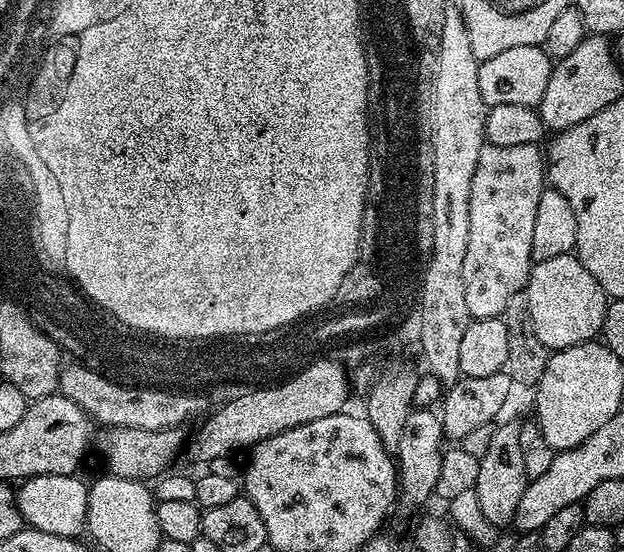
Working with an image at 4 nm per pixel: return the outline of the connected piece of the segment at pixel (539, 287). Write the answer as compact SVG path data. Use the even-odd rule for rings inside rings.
M576 255L547 258L547 262L534 264L523 291L527 294L535 334L539 334L539 342L543 342L545 348L570 348L596 341L601 336L607 297L599 282L591 278L591 270L587 270Z

